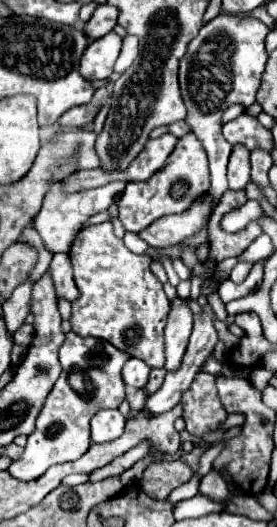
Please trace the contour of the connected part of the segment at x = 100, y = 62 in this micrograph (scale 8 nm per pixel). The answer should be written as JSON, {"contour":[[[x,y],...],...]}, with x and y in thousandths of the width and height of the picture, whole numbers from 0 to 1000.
{"contour":[[[415,61],[336,76],[292,110],[292,144],[321,156],[386,152],[408,140],[408,121],[437,99],[444,72]]]}

